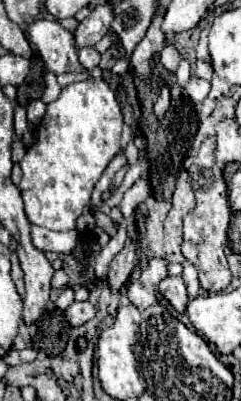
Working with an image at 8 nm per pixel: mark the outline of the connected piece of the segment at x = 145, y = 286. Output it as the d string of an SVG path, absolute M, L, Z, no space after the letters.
M154 258L150 260L148 268L140 274L138 280L134 280L130 286L128 286L128 300L144 310L148 306L152 306L156 302L156 290L158 290L158 284L160 280L166 278L166 260L160 260L160 258Z

